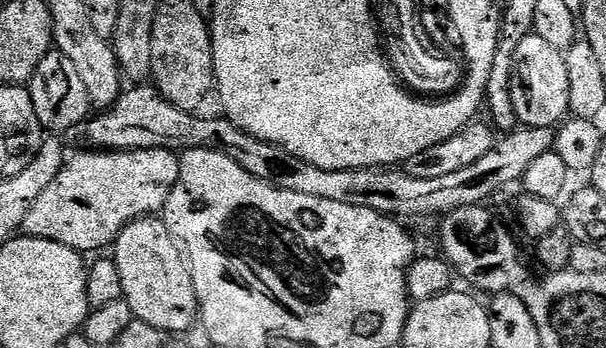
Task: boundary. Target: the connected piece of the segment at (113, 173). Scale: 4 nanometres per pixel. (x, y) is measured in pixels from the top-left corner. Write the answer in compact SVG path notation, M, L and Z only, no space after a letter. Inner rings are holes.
M109 149L94 151L71 151L62 158L59 171L32 201L29 215L23 218L20 232L24 236L45 237L55 240L71 249L89 253L114 244L124 226L134 220L137 214L158 212L171 193L171 185L180 175L179 165L99 165L103 156L135 157L131 149Z

